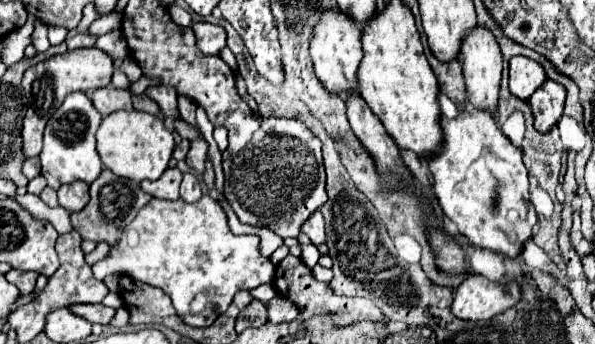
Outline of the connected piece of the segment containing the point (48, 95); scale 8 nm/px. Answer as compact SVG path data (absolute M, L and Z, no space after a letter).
M90 47L90 49L76 49L76 51L66 51L62 55L56 55L48 61L42 61L38 65L32 65L22 79L24 95L28 99L28 113L24 119L24 129L22 129L22 139L24 139L24 155L26 157L36 157L40 155L42 149L42 133L46 127L46 121L52 117L52 113L64 103L64 97L74 91L90 93L100 87L110 85L114 65L112 57L106 55L104 51Z

